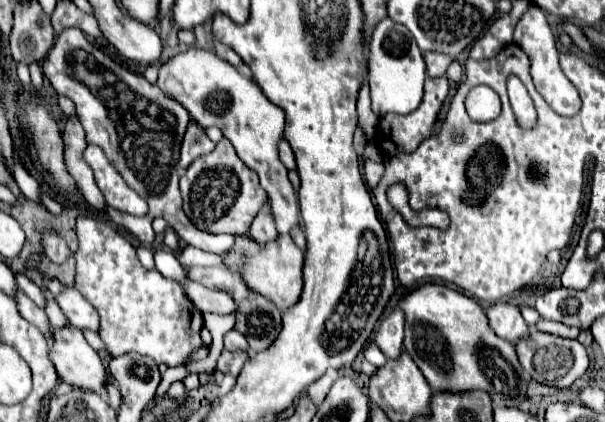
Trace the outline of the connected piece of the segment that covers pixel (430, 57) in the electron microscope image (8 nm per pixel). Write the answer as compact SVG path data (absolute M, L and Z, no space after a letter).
M424 52L424 62L426 62L426 74L428 76L446 76L446 70L450 66L448 56L440 56L440 52Z

